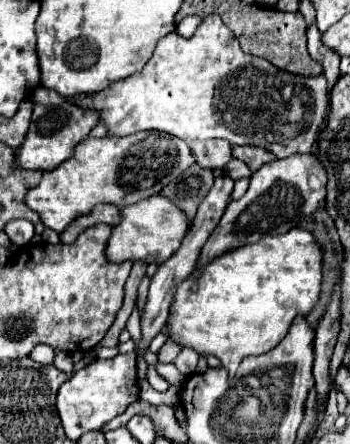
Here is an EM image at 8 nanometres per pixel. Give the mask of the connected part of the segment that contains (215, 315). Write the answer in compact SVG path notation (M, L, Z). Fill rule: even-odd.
M291 229L285 235L265 235L257 243L213 259L195 289L191 277L177 285L167 331L183 347L215 355L232 379L243 357L271 351L287 335L295 317L315 309L321 293L321 267L323 247L311 231Z

